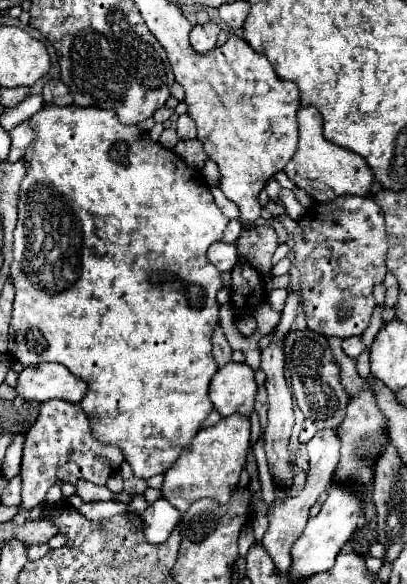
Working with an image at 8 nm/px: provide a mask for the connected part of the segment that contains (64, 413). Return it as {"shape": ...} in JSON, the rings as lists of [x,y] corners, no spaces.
{"shape":[[[45,400],[39,408],[37,422],[25,436],[21,480],[23,480],[23,506],[33,508],[43,504],[47,490],[57,482],[75,484],[77,480],[87,480],[103,486],[107,476],[115,474],[123,462],[123,452],[109,444],[99,444],[91,434],[87,414],[79,404],[67,400]]]}

